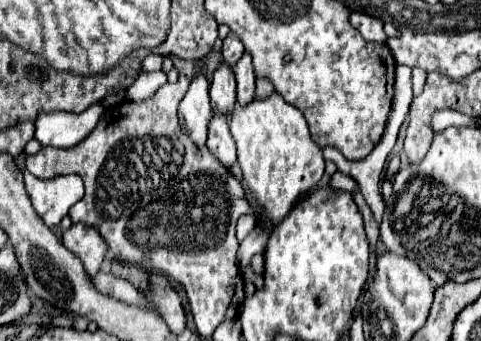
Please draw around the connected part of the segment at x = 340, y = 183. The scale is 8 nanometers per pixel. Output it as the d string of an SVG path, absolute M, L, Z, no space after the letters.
M334 173L334 177L332 177L332 181L328 183L328 189L330 191L347 191L352 193L354 191L358 191L359 187L357 183L348 175L342 175L342 173Z

